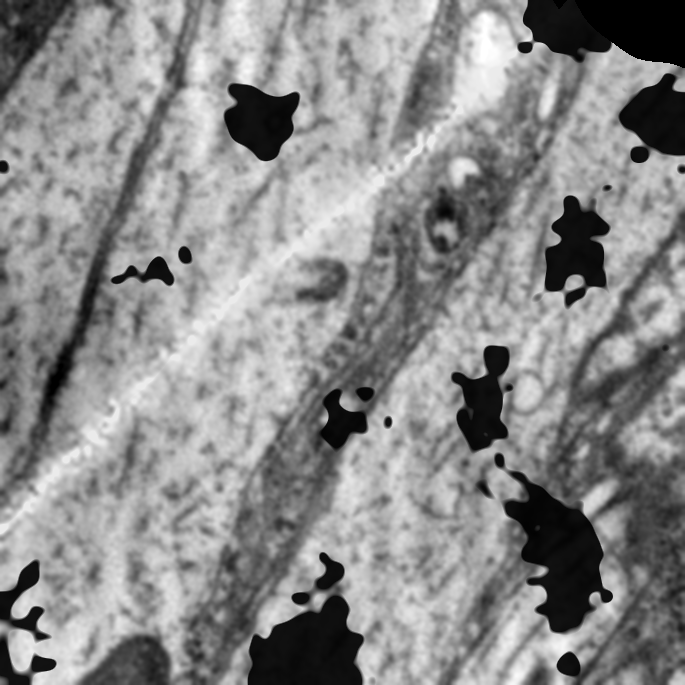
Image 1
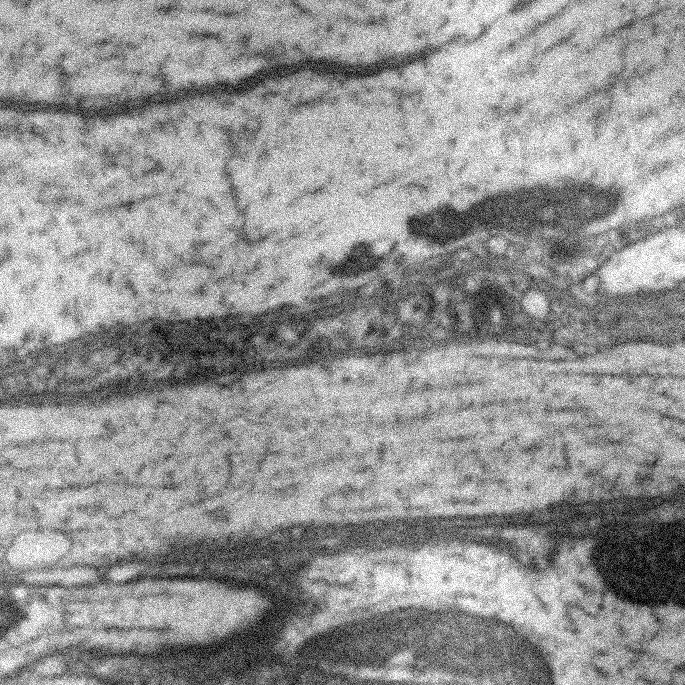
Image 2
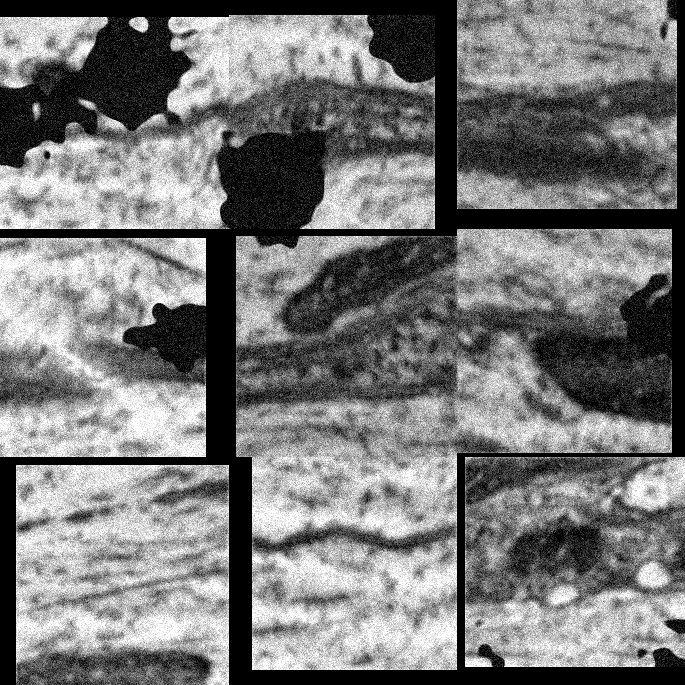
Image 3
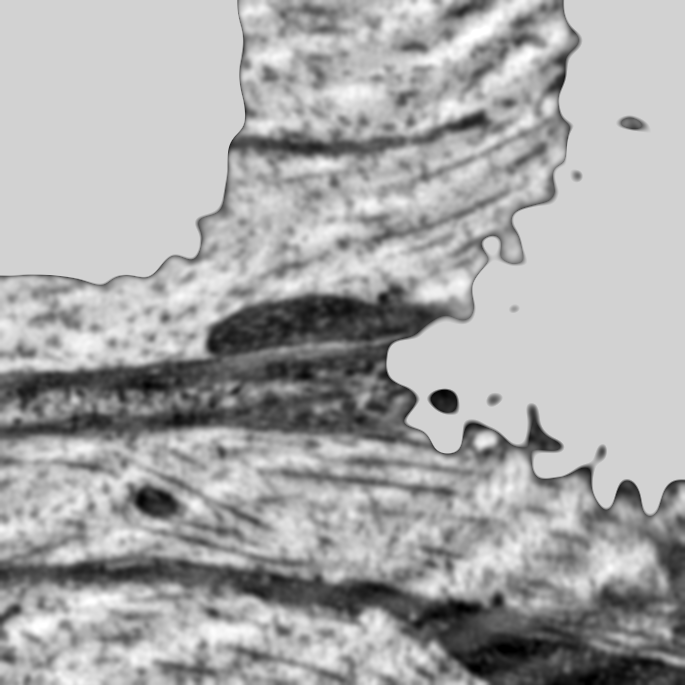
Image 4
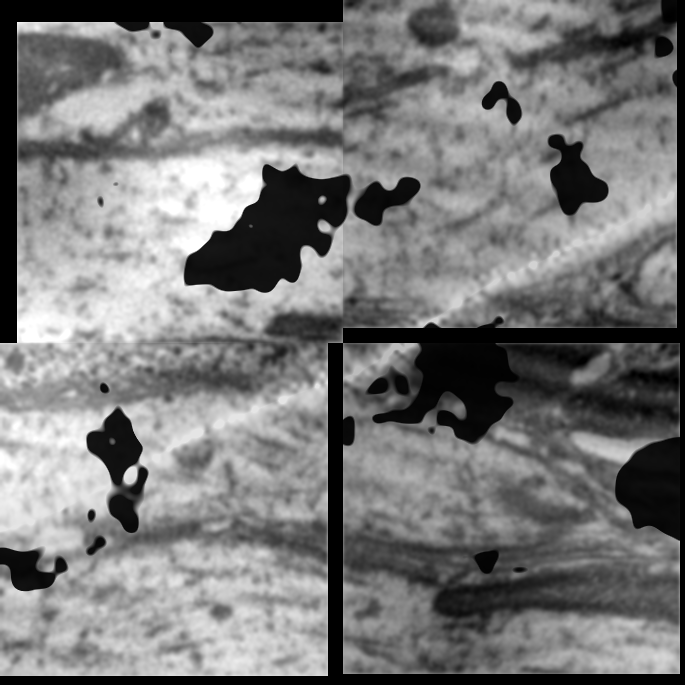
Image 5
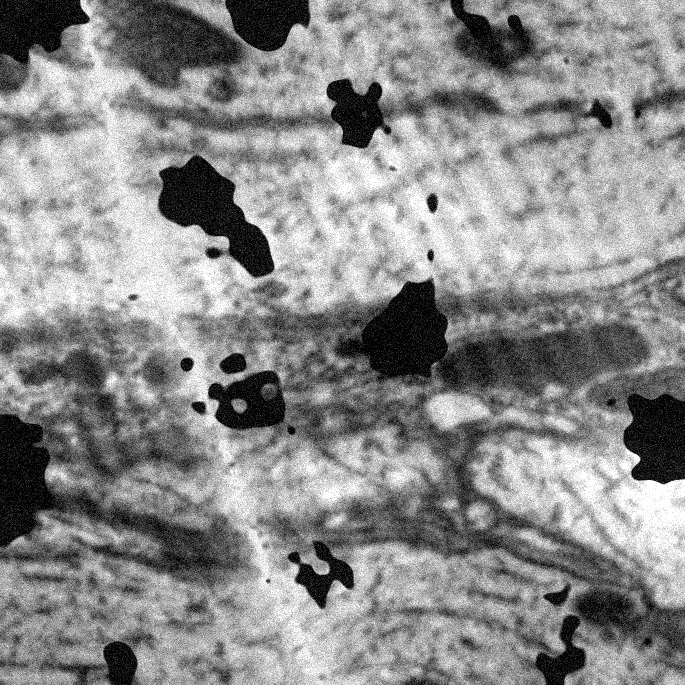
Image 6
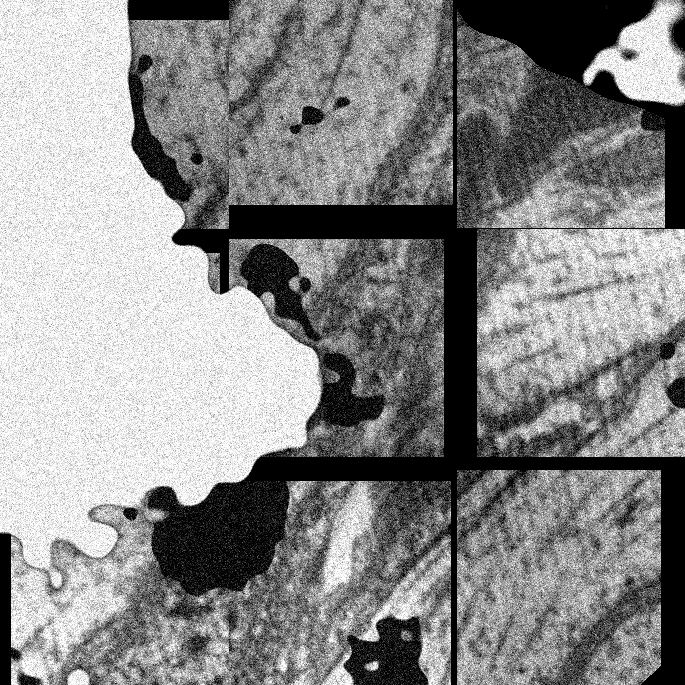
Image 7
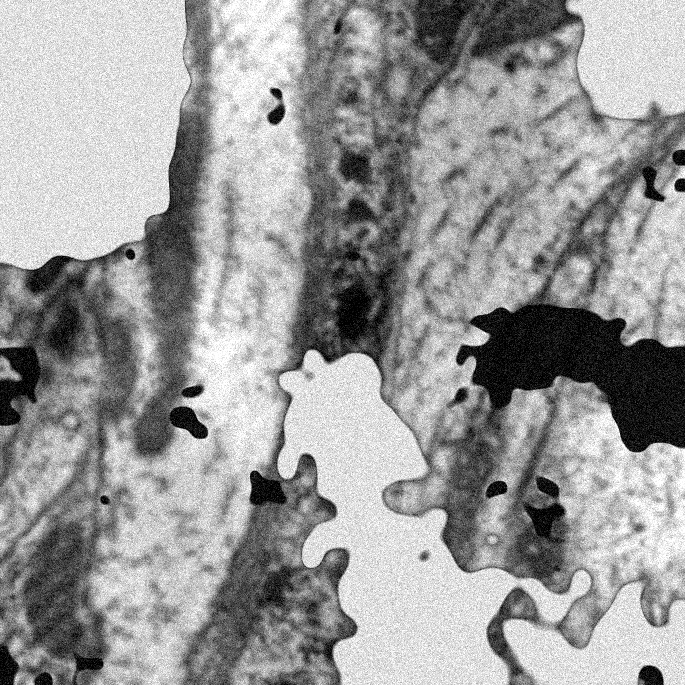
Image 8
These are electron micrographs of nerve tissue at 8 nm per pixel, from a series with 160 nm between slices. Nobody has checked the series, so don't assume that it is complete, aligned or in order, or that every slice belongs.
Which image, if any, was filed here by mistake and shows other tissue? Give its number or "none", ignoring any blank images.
none

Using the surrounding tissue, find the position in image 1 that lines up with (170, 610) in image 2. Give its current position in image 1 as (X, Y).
(520, 651)

